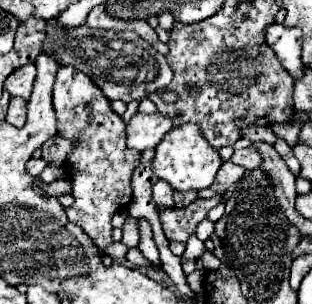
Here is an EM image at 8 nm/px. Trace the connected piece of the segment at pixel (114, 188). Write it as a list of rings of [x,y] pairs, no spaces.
[[[62,65],[58,69],[52,97],[58,119],[58,133],[66,139],[80,141],[80,145],[66,159],[66,171],[72,179],[74,197],[74,205],[66,209],[68,219],[80,225],[98,245],[98,249],[104,251],[114,243],[110,225],[112,215],[122,211],[122,207],[130,203],[130,177],[136,169],[140,153],[132,153],[126,149],[122,117],[112,111],[110,101],[104,97],[102,89],[82,71],[72,69],[72,65]]]

